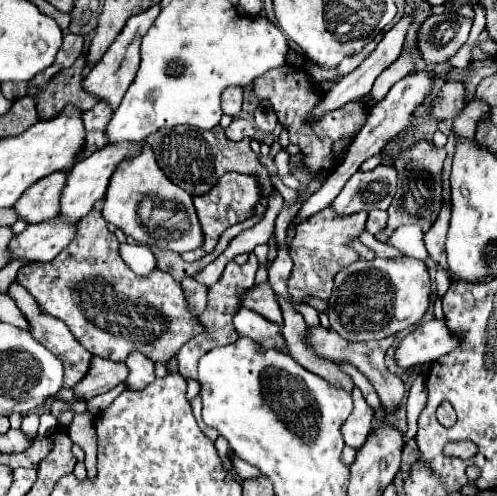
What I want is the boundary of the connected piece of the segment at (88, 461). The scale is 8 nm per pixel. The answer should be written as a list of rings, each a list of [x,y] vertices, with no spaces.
[[[75,414],[71,426],[69,426],[69,438],[73,444],[77,444],[85,452],[85,468],[87,478],[93,480],[97,476],[97,442],[95,442],[95,428],[93,428],[93,416],[89,414]]]

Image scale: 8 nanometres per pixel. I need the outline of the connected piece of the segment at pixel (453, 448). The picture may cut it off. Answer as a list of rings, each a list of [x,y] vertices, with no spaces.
[[[471,441],[449,443],[443,450],[446,456],[453,456],[461,459],[471,459],[477,452],[477,446]]]

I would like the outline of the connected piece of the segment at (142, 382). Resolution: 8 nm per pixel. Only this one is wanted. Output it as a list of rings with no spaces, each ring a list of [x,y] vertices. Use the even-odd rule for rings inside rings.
[[[141,352],[130,353],[125,363],[129,368],[129,378],[127,378],[129,390],[141,390],[155,380],[153,362],[147,356],[143,356]]]

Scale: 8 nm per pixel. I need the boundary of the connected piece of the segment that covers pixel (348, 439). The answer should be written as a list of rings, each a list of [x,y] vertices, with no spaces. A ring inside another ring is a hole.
[[[353,388],[351,396],[353,396],[355,408],[353,408],[351,416],[349,416],[349,422],[343,426],[343,438],[345,438],[345,444],[359,448],[359,446],[365,444],[365,440],[369,436],[375,412],[371,412],[367,408],[367,402],[365,402],[363,394],[357,388]]]

